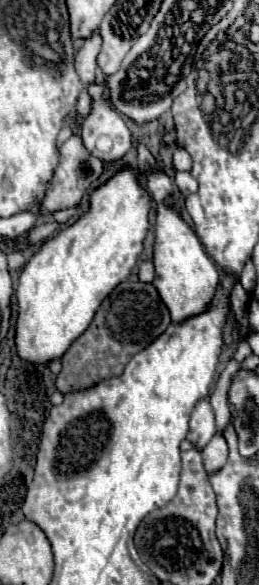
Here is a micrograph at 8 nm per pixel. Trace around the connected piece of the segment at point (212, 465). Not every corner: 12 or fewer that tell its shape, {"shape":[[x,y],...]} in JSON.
{"shape":[[221,433],[205,445],[203,461],[213,473],[227,461],[227,441]]}

